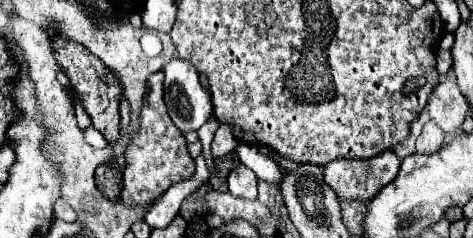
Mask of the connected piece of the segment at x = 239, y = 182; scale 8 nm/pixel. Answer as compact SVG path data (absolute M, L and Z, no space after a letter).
M239 167L229 173L229 191L235 197L257 199L257 177L251 169Z

